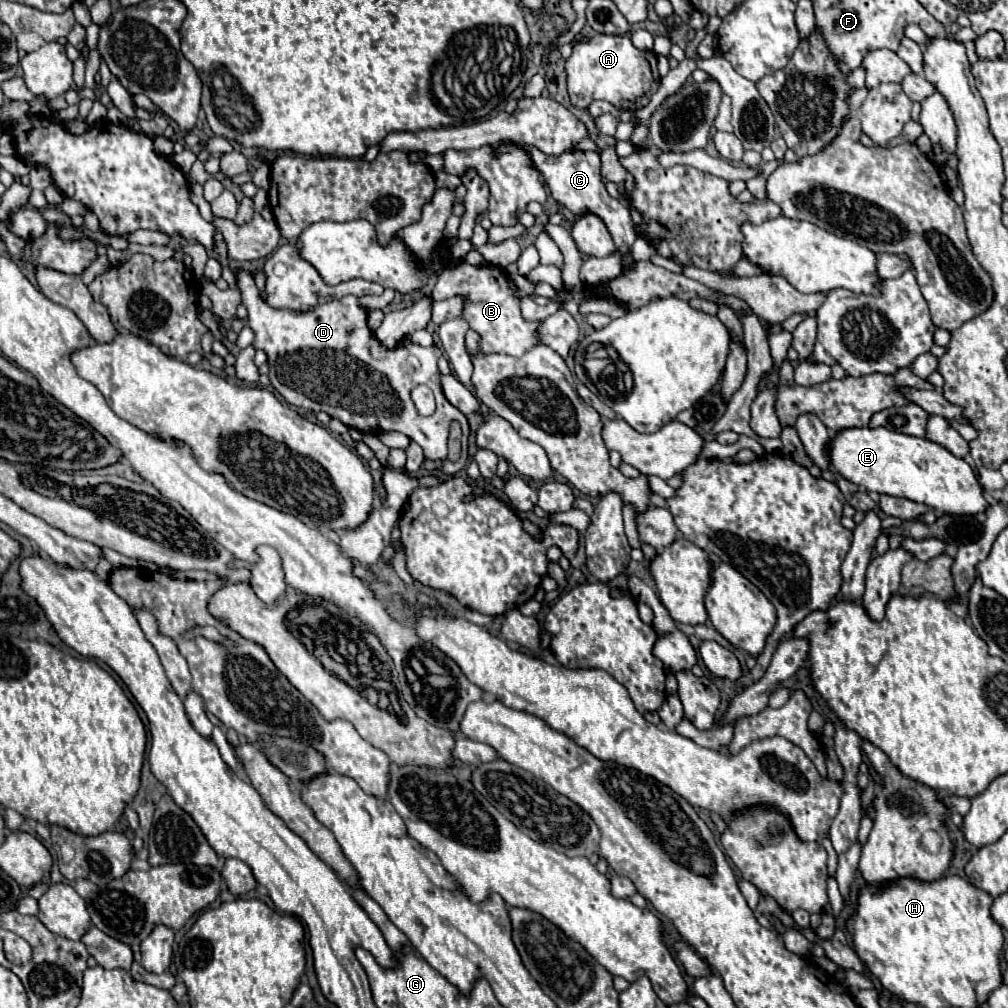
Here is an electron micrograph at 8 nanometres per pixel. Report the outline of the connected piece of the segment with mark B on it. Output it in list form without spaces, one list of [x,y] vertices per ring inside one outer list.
[[[460,263],[458,269],[446,269],[446,273],[440,273],[434,287],[432,287],[432,299],[448,299],[454,295],[466,295],[468,305],[464,307],[464,317],[470,323],[470,329],[480,333],[482,337],[482,351],[486,353],[510,353],[510,355],[522,355],[528,349],[532,349],[536,341],[536,327],[538,323],[528,323],[520,315],[518,299],[512,297],[508,287],[508,277],[500,269],[492,265],[472,267],[468,263]]]

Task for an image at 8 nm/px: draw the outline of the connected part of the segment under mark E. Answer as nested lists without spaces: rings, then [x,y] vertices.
[[[850,427],[840,429],[830,439],[826,455],[842,477],[866,487],[866,491],[906,497],[942,513],[974,515],[988,507],[970,465],[930,439],[888,431],[886,427]]]

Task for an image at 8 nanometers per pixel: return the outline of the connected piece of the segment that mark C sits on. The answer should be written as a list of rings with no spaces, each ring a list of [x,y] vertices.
[[[518,143],[518,145],[528,151],[530,159],[532,159],[532,165],[544,177],[544,181],[550,187],[552,197],[560,205],[570,209],[576,217],[586,213],[586,211],[596,213],[606,223],[606,227],[608,227],[608,231],[610,231],[610,235],[616,243],[616,249],[620,249],[620,253],[624,255],[624,267],[628,267],[634,261],[628,253],[630,253],[632,243],[638,237],[638,229],[636,229],[636,225],[630,217],[630,211],[618,199],[610,197],[606,187],[602,185],[602,181],[600,181],[600,155],[596,151],[576,151],[574,149],[574,151],[566,151],[562,155],[550,157],[550,155],[542,153],[538,147],[532,147],[532,145],[526,145],[526,143]]]

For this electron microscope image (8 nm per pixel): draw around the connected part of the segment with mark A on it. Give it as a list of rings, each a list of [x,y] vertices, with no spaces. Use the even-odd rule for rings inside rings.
[[[598,33],[588,41],[574,43],[572,55],[566,61],[566,85],[570,103],[578,109],[586,109],[592,101],[604,99],[612,105],[636,111],[648,103],[660,85],[656,53],[636,49],[628,35],[614,37]]]

